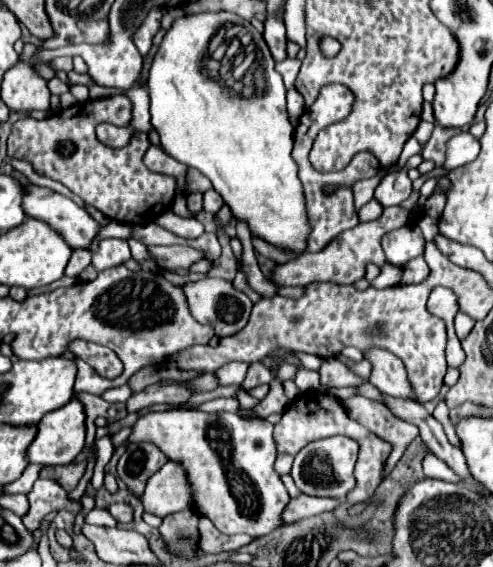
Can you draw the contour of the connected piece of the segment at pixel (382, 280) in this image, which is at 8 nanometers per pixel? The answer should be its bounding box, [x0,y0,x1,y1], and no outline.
[370,263,402,289]

